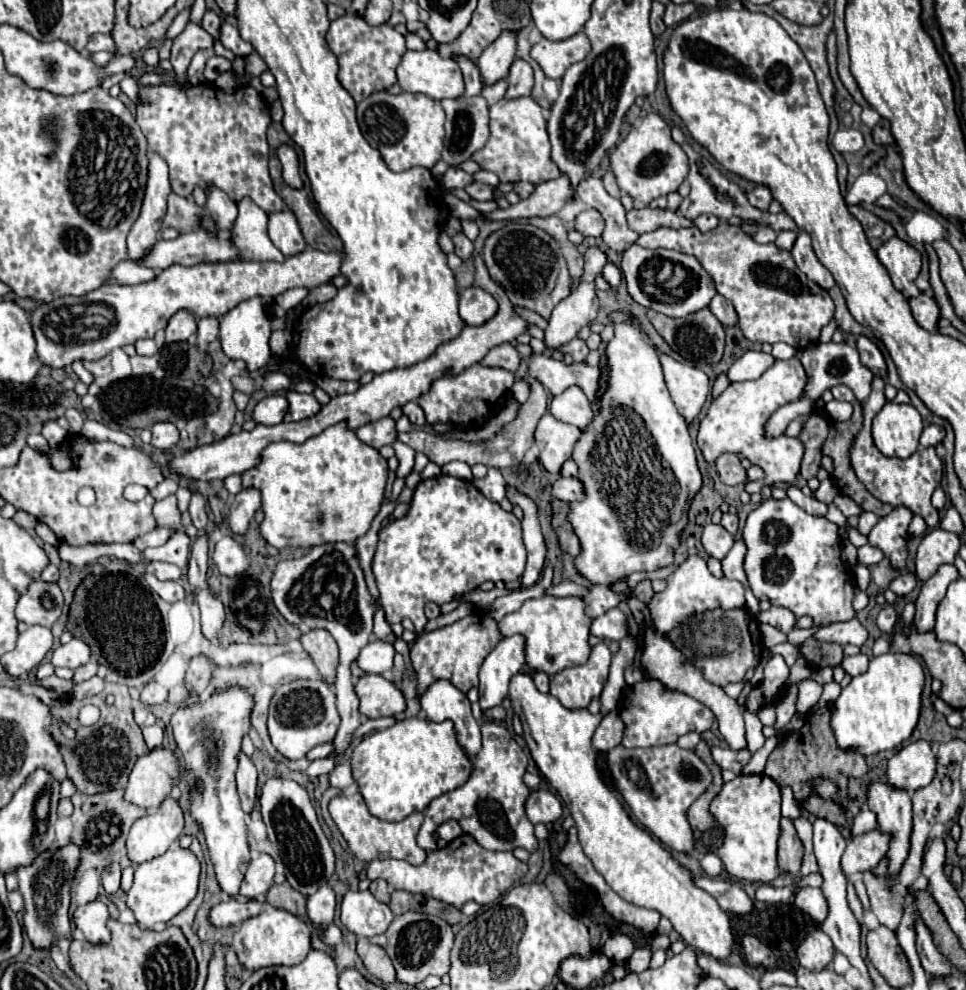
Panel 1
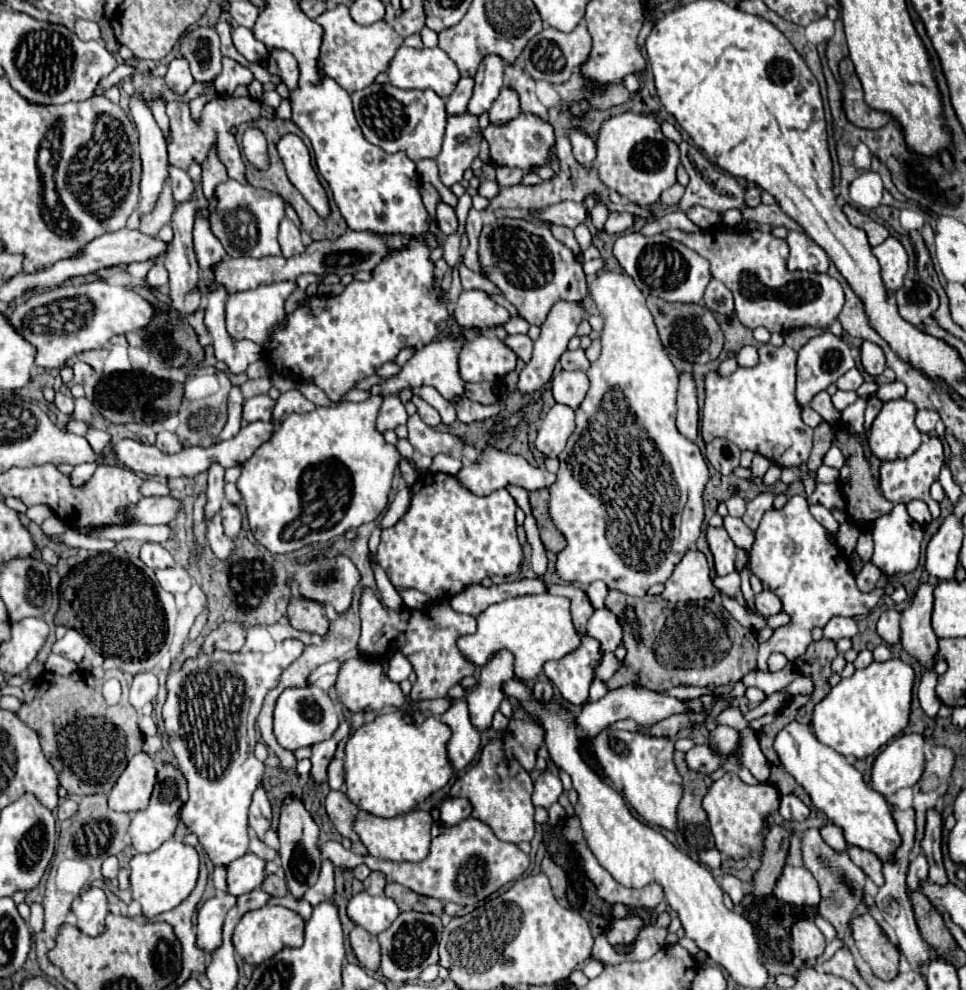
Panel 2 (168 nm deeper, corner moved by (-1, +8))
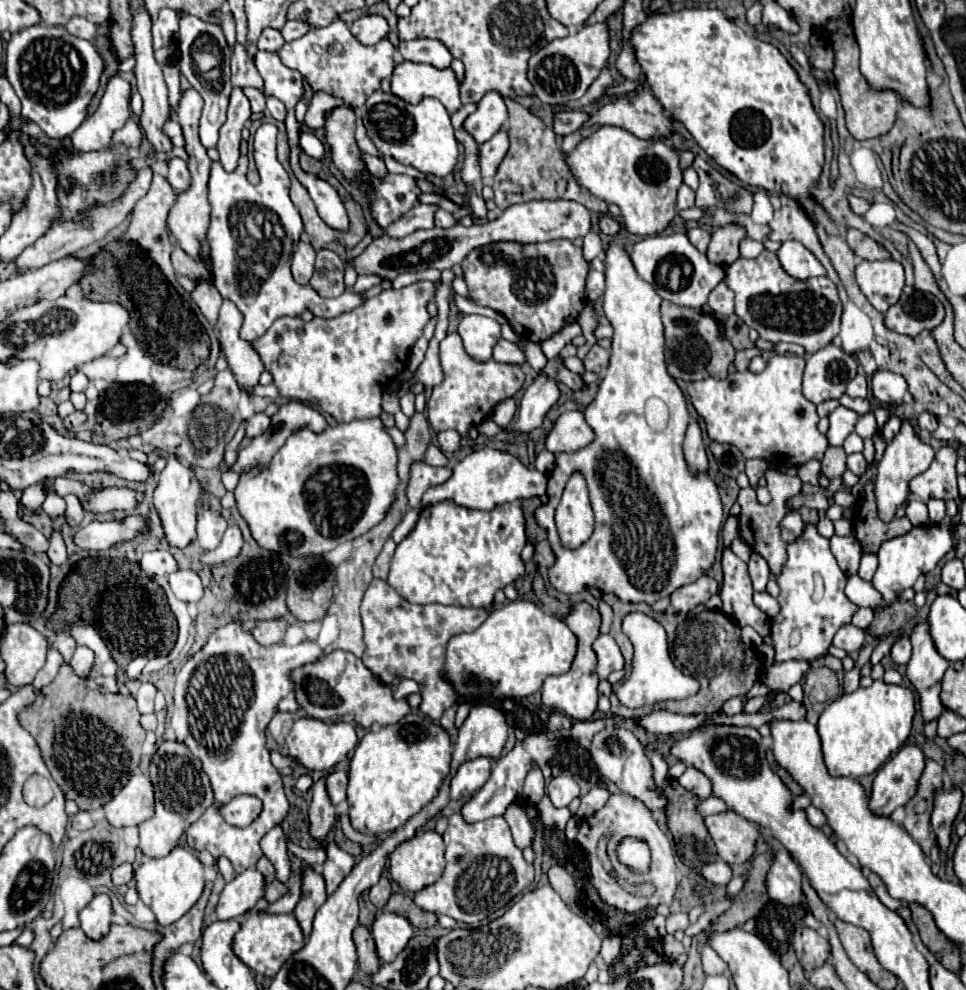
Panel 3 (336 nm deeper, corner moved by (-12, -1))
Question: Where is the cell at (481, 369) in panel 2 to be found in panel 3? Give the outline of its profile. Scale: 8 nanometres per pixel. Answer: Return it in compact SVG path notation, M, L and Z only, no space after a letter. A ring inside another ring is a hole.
M448 334L440 342L438 356L444 380L434 386L426 404L428 422L436 434L442 430L456 430L462 438L466 438L472 426L488 420L494 406L506 398L512 398L524 384L524 372L516 364L500 364L494 360L472 362L472 358L464 352L462 338L458 334Z

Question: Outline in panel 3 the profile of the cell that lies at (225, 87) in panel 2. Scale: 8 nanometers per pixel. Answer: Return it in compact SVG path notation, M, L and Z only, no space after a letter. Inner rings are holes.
M244 88L244 94L248 96L248 100L252 104L252 112L260 112L260 114L266 112L266 98L264 98L264 94L260 90Z

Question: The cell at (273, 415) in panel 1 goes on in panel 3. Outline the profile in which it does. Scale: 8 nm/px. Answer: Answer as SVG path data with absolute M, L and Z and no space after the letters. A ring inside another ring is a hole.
M254 414L250 420L248 420L248 424L246 424L246 436L248 438L256 438L256 436L260 436L266 428L270 426L270 418L266 416L266 414Z

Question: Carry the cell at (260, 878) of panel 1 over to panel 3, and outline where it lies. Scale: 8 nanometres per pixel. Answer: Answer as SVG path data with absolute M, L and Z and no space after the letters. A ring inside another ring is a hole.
M248 868L228 882L216 904L218 920L232 920L248 910L256 908L262 902L264 894L264 876L256 868Z

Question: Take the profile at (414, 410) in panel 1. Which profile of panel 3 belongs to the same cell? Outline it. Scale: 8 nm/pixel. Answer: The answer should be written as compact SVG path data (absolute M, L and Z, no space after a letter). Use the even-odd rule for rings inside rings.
M446 430L438 434L438 444L442 452L456 452L460 448L460 436L454 430Z

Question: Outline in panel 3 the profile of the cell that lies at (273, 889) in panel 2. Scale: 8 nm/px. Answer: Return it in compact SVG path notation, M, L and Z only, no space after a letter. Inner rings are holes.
M278 880L268 882L268 884L264 886L264 900L266 900L268 904L272 904L272 902L276 902L278 898L282 898L286 892L288 892L286 884L282 884L282 882L278 882Z

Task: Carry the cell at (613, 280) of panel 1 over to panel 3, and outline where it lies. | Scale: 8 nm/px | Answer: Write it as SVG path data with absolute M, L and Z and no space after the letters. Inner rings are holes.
M590 270L588 278L586 278L586 298L588 298L588 302L594 304L602 294L604 294L604 274Z

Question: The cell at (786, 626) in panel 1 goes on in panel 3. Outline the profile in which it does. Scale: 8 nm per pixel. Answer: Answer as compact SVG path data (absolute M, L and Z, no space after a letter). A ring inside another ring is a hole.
M768 592L754 594L754 604L756 604L768 618L774 618L774 616L780 612L780 604L778 604L778 600L772 598Z

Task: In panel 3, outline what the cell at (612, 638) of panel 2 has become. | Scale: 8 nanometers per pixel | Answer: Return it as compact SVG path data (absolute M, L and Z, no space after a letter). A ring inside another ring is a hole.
M610 634L598 636L592 648L598 656L598 664L596 664L598 680L606 680L610 676L610 672L624 668L624 658L620 654L620 648L618 648L618 644L614 642L614 638Z

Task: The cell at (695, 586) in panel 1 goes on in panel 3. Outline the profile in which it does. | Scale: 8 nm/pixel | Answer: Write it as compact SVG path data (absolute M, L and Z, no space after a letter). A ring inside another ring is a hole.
M710 576L698 578L692 584L686 584L682 588L678 588L672 596L670 596L670 606L676 612L688 612L694 610L696 606L704 604L712 594L716 594L716 582Z

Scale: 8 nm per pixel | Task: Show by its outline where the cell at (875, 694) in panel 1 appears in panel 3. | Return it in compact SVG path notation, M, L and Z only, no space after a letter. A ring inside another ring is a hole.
M876 680L870 688L858 688L830 702L818 720L824 762L830 776L860 778L876 772L910 736L914 716L914 696L904 686Z

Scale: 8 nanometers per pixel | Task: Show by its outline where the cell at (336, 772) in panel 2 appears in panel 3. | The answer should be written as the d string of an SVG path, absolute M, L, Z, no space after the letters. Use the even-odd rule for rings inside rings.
M334 770L326 776L326 792L330 796L330 802L338 806L346 800L346 786L348 786L348 774L342 770Z

